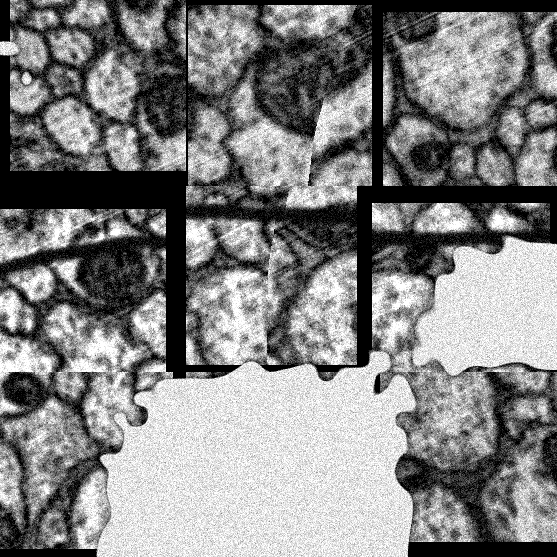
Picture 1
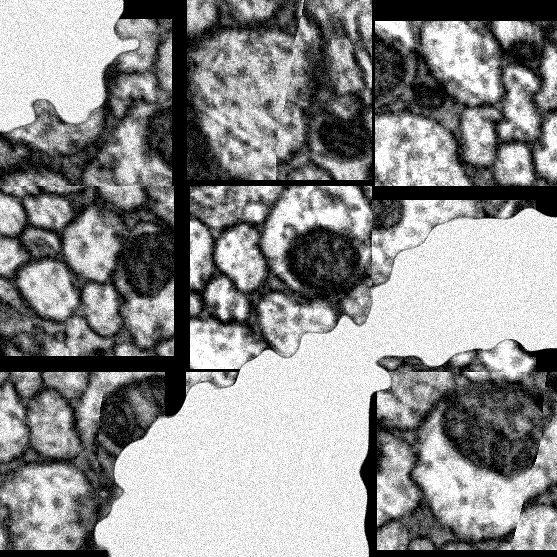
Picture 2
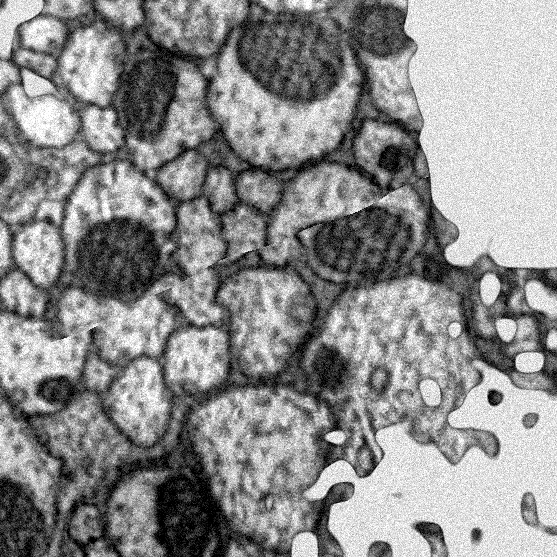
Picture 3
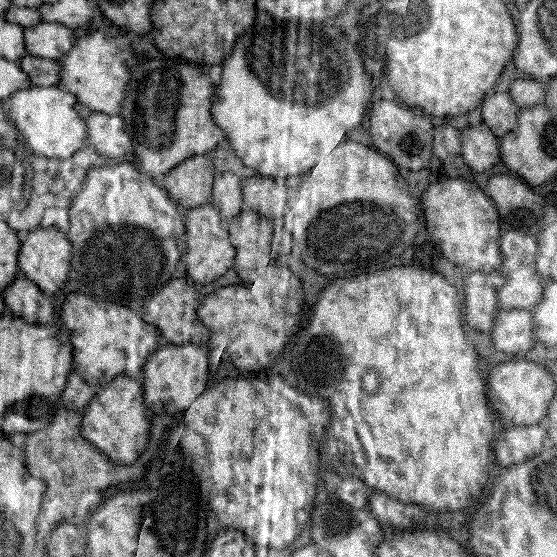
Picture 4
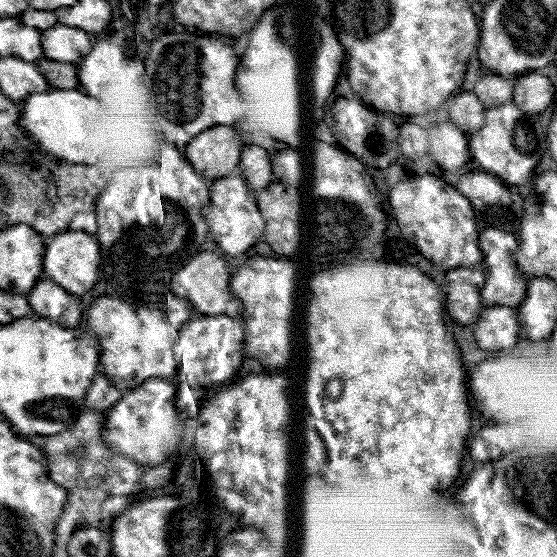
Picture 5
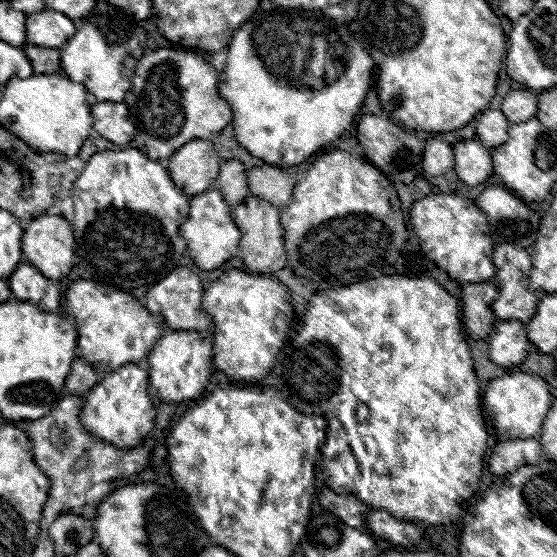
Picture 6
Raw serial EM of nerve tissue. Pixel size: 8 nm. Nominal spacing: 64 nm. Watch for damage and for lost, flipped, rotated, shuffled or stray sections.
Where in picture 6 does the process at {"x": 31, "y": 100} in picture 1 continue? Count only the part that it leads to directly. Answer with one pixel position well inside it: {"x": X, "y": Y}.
{"x": 1, "y": 61}

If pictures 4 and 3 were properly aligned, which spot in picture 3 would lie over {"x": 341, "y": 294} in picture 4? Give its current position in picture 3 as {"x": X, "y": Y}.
{"x": 349, "y": 301}

